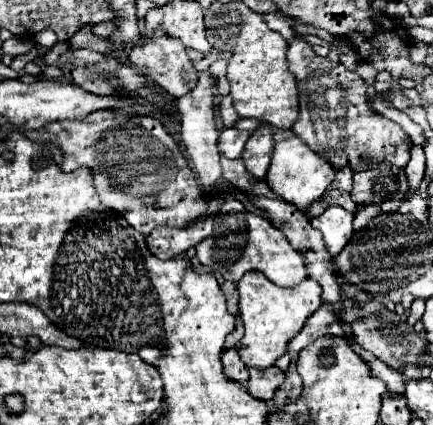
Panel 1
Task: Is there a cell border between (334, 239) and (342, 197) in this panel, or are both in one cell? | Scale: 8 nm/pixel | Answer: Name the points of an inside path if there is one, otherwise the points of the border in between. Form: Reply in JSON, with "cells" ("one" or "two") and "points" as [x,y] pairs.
{"cells":"two","points":[[309,217],[319,216],[322,212],[325,212],[327,207],[335,205],[340,205],[343,209],[354,214]]}

